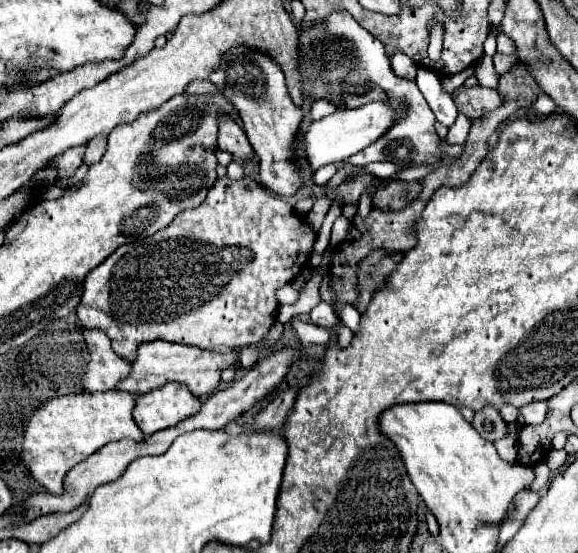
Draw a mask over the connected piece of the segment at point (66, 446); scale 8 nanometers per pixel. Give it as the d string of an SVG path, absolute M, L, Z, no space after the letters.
M127 391L111 393L83 393L63 395L47 401L33 413L25 427L23 439L23 465L31 471L51 495L63 493L65 475L89 455L99 451L103 445L121 439L143 439L145 435L137 427L131 411L135 407L135 395Z

